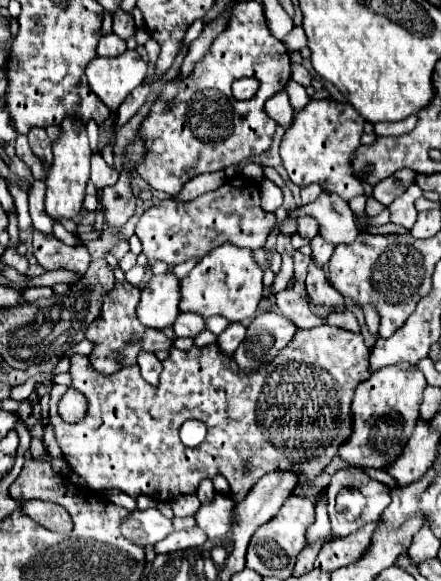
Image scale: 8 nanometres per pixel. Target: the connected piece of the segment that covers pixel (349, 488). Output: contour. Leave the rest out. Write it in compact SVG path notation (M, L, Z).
M350 467L350 469L342 469L334 473L330 487L328 487L328 515L332 523L332 535L346 537L348 533L354 533L356 529L360 529L362 525L378 521L382 511L390 505L390 487L396 487L394 479L386 475L386 471L380 471L380 469Z

